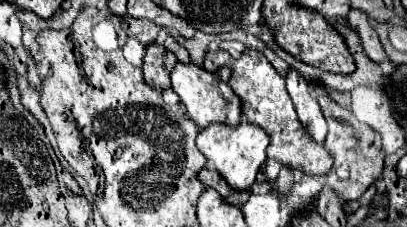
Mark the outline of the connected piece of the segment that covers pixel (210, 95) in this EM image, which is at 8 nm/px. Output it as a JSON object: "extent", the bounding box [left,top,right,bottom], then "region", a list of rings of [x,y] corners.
{"extent":[170,63,242,129],"region":[[[176,63],[176,67],[170,73],[172,77],[172,89],[178,93],[180,101],[186,105],[190,119],[204,129],[208,123],[228,123],[228,125],[238,125],[242,119],[242,101],[240,97],[232,91],[232,87],[224,81],[218,79],[216,73],[206,71],[204,67],[198,67],[194,63]]]}

